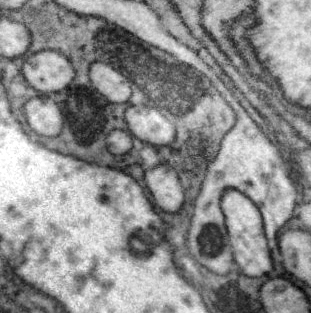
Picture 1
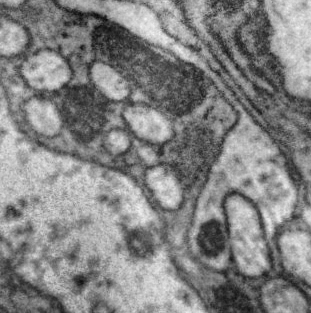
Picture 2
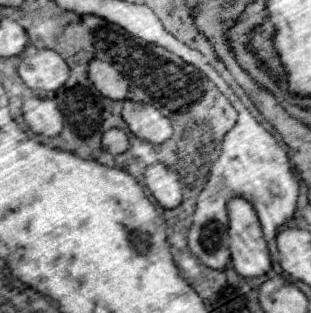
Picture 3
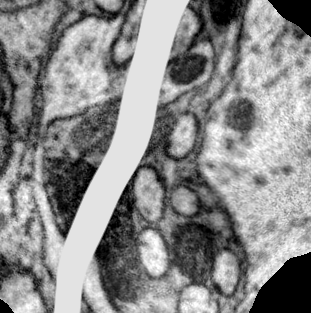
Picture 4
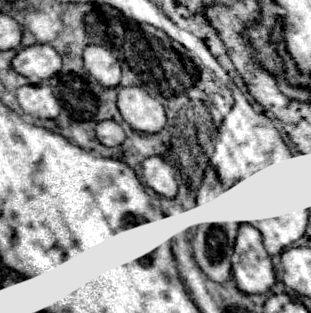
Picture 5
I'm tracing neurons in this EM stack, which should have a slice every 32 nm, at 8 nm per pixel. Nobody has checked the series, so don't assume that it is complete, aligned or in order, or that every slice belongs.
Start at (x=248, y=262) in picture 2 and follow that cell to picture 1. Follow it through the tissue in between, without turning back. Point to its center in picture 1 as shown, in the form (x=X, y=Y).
(x=250, y=249)

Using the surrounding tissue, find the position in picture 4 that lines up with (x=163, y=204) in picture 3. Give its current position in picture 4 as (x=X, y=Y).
(x=197, y=122)

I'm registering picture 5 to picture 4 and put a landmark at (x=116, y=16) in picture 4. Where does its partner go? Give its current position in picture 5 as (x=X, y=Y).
(x=279, y=254)

